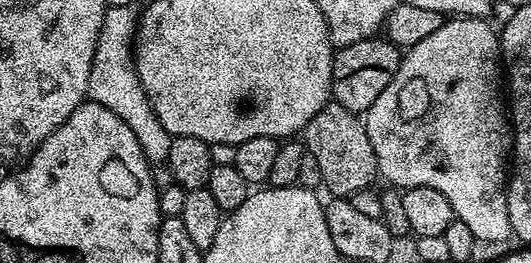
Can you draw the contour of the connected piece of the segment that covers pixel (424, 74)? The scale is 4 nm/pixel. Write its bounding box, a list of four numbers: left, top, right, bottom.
[365,17,513,243]

